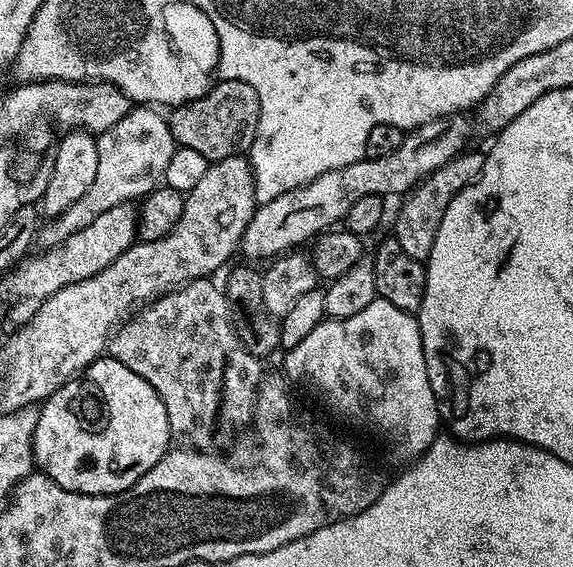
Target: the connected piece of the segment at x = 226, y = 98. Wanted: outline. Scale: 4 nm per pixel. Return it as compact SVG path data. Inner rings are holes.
M221 79L203 97L172 108L169 128L177 147L196 149L205 159L216 161L248 152L257 135L260 112L259 97L251 85L238 79Z

